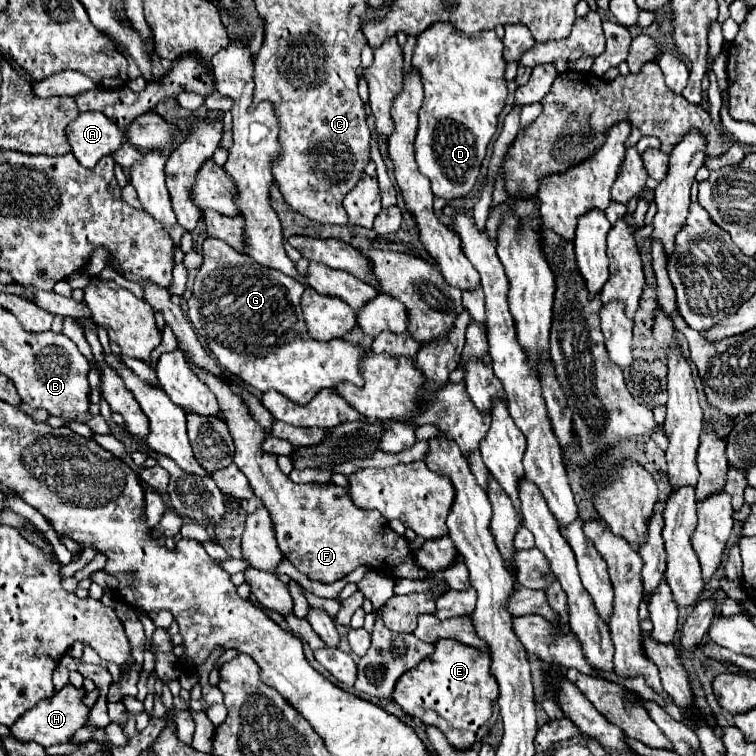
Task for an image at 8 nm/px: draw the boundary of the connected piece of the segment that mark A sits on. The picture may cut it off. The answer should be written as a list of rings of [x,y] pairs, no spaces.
[[[97,111],[81,113],[67,125],[65,133],[73,155],[87,169],[93,169],[101,157],[115,153],[127,143],[127,133]]]

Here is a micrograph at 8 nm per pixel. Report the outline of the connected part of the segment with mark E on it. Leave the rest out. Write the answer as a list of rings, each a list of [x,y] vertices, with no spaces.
[[[437,641],[435,651],[425,661],[399,677],[393,701],[407,715],[441,729],[455,749],[469,749],[495,725],[489,719],[497,701],[497,681],[489,673],[489,653],[457,641]]]

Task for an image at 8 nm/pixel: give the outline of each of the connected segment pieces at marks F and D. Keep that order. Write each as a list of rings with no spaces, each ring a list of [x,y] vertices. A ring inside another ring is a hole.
[[[199,369],[193,371],[215,393],[217,401],[221,401],[223,419],[227,421],[229,433],[235,441],[233,463],[249,479],[251,489],[257,497],[263,499],[263,505],[269,509],[279,549],[283,551],[285,559],[293,563],[295,569],[299,569],[311,581],[319,583],[335,583],[359,565],[369,565],[371,569],[391,579],[427,577],[427,571],[423,571],[415,563],[413,553],[407,547],[407,539],[397,535],[387,525],[387,519],[381,517],[381,513],[357,509],[351,503],[345,487],[291,483],[287,475],[279,471],[277,457],[263,451],[261,443],[267,437],[265,429],[261,429],[261,423],[255,421],[253,415],[249,415],[249,409],[245,409],[245,401],[241,401],[241,397],[233,393],[235,383],[227,377],[225,381],[221,381],[221,377],[209,377],[209,373],[201,373]]]
[[[437,23],[417,35],[417,43],[413,49],[413,67],[419,71],[425,89],[425,101],[419,111],[419,131],[415,139],[415,157],[419,171],[431,181],[431,191],[443,199],[455,199],[467,195],[479,175],[481,161],[485,159],[487,145],[497,129],[497,117],[507,99],[505,87],[505,59],[503,59],[503,41],[497,33],[485,31],[485,39],[481,37],[465,37],[465,33],[457,33],[449,23]]]

